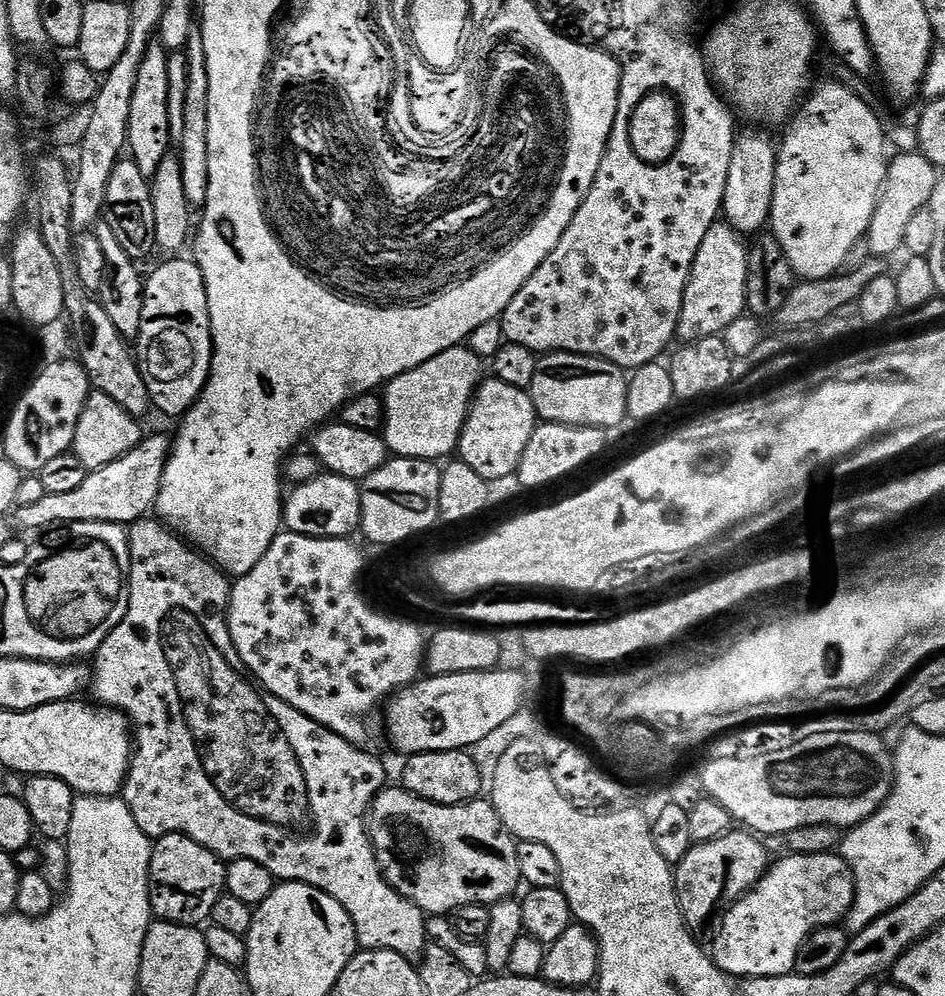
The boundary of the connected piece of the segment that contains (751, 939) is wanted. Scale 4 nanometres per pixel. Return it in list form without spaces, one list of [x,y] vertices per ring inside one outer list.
[[[823,852],[822,854],[806,854],[805,856],[798,856],[795,854],[784,854],[780,861],[773,863],[761,877],[760,881],[750,889],[743,898],[733,902],[731,908],[723,913],[722,919],[719,921],[720,933],[716,936],[716,941],[710,947],[710,955],[716,964],[729,977],[737,978],[751,978],[754,976],[789,976],[794,971],[796,963],[796,951],[802,946],[802,942],[807,938],[811,932],[816,931],[817,928],[826,928],[829,926],[836,926],[847,917],[848,911],[852,908],[852,903],[856,897],[856,883],[852,877],[852,872],[848,868],[848,863],[844,861],[843,856],[833,854],[830,852]]]

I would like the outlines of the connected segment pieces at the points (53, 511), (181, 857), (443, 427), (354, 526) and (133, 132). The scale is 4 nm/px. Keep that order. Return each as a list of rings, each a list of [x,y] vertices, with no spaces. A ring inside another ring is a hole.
[[[145,435],[140,444],[134,446],[134,450],[110,462],[110,466],[91,469],[73,488],[65,492],[48,492],[29,504],[21,503],[14,512],[15,527],[39,533],[70,522],[110,522],[131,526],[137,520],[145,519],[155,509],[158,490],[162,486],[162,474],[171,453],[172,440],[169,437]]]
[[[172,833],[159,837],[152,847],[150,882],[148,883],[153,915],[163,923],[192,927],[199,927],[207,923],[212,917],[215,902],[224,893],[226,872],[225,861],[183,833]]]
[[[468,346],[446,350],[422,362],[422,366],[406,374],[398,374],[398,378],[388,381],[382,392],[382,435],[389,453],[409,460],[433,462],[451,457],[457,451],[468,411],[472,408],[472,397],[481,383],[480,360]]]
[[[321,474],[305,484],[295,485],[291,491],[284,500],[282,513],[287,531],[314,538],[343,540],[351,537],[351,532],[360,528],[360,484],[357,481]]]
[[[152,43],[138,66],[138,82],[134,82],[134,98],[130,100],[130,126],[128,127],[127,151],[130,158],[142,170],[142,174],[151,178],[162,166],[162,160],[168,156],[174,141],[170,134],[170,74],[168,73],[169,53]]]

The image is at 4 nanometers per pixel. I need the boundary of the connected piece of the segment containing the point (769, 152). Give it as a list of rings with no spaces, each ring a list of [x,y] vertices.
[[[752,130],[756,132],[741,131],[734,142],[734,150],[730,154],[730,170],[726,173],[726,190],[724,191],[723,219],[736,232],[741,234],[756,234],[760,228],[769,223],[772,215],[772,203],[774,202],[774,178],[776,177],[776,154],[778,151],[777,141],[767,136],[767,131]]]

